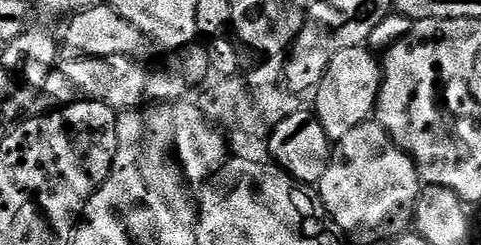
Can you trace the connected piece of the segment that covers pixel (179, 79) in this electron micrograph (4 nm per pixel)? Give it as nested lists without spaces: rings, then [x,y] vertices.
[[[194,45],[181,52],[182,60],[178,67],[146,67],[145,62],[137,59],[129,59],[127,55],[109,55],[108,57],[70,57],[70,60],[59,62],[58,66],[48,73],[48,77],[42,82],[41,92],[36,100],[37,106],[42,109],[53,109],[56,107],[66,107],[70,103],[79,103],[87,99],[88,101],[100,101],[108,105],[116,112],[133,111],[141,109],[147,105],[157,105],[159,103],[173,103],[181,100],[182,95],[189,87],[201,88],[206,78],[211,78],[210,62],[205,46]]]

